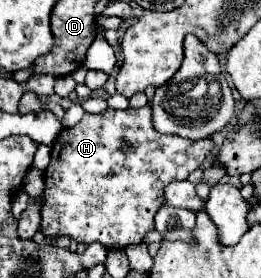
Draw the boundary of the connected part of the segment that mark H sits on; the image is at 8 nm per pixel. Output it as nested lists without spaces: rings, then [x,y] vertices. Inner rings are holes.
[[[145,105],[141,109],[123,109],[123,111],[115,111],[115,109],[107,109],[105,113],[99,113],[99,115],[85,115],[75,127],[71,129],[63,129],[61,135],[57,137],[57,141],[53,143],[51,147],[51,163],[45,171],[45,205],[41,209],[41,229],[47,237],[57,237],[57,235],[67,235],[71,239],[75,239],[77,243],[93,243],[93,241],[99,241],[103,243],[107,249],[125,249],[129,245],[137,245],[143,241],[143,237],[155,229],[155,213],[165,205],[165,197],[163,197],[163,189],[165,185],[169,185],[171,181],[181,181],[181,179],[187,179],[189,173],[193,173],[195,169],[201,167],[201,163],[205,161],[205,157],[215,149],[215,143],[213,139],[199,139],[199,141],[191,141],[191,139],[185,139],[185,137],[179,137],[179,135],[163,135],[159,133],[155,127],[153,127],[153,111],[151,111],[151,105]],[[127,139],[131,143],[131,151],[123,153],[121,151],[121,141]]]

